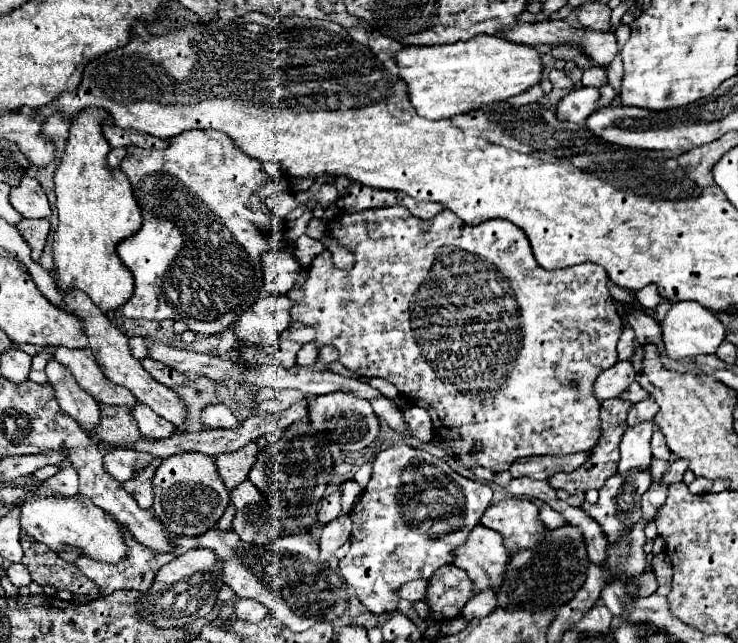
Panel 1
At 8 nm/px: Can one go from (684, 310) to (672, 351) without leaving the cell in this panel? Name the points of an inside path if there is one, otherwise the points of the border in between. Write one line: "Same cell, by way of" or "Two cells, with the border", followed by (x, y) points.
Same cell, by way of (682, 331)

